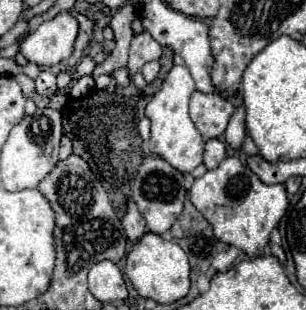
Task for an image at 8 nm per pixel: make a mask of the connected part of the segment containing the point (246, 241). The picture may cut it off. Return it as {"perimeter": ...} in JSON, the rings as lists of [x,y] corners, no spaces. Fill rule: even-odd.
{"perimeter":[[[225,157],[217,169],[207,171],[203,177],[195,179],[193,187],[189,189],[189,199],[209,221],[215,237],[241,249],[247,257],[263,255],[271,231],[277,227],[289,207],[285,185],[263,183],[237,157]]]}

